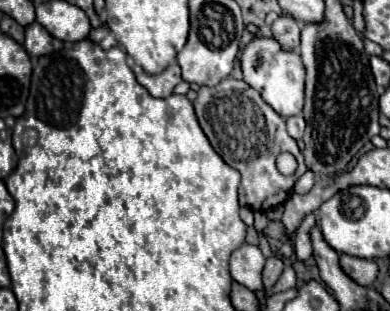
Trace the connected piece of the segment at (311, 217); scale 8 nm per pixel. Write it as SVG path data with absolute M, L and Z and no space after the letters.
M307 214L305 220L301 222L301 226L295 232L295 254L299 260L307 260L313 250L311 250L311 230L315 228L317 220L315 214Z

